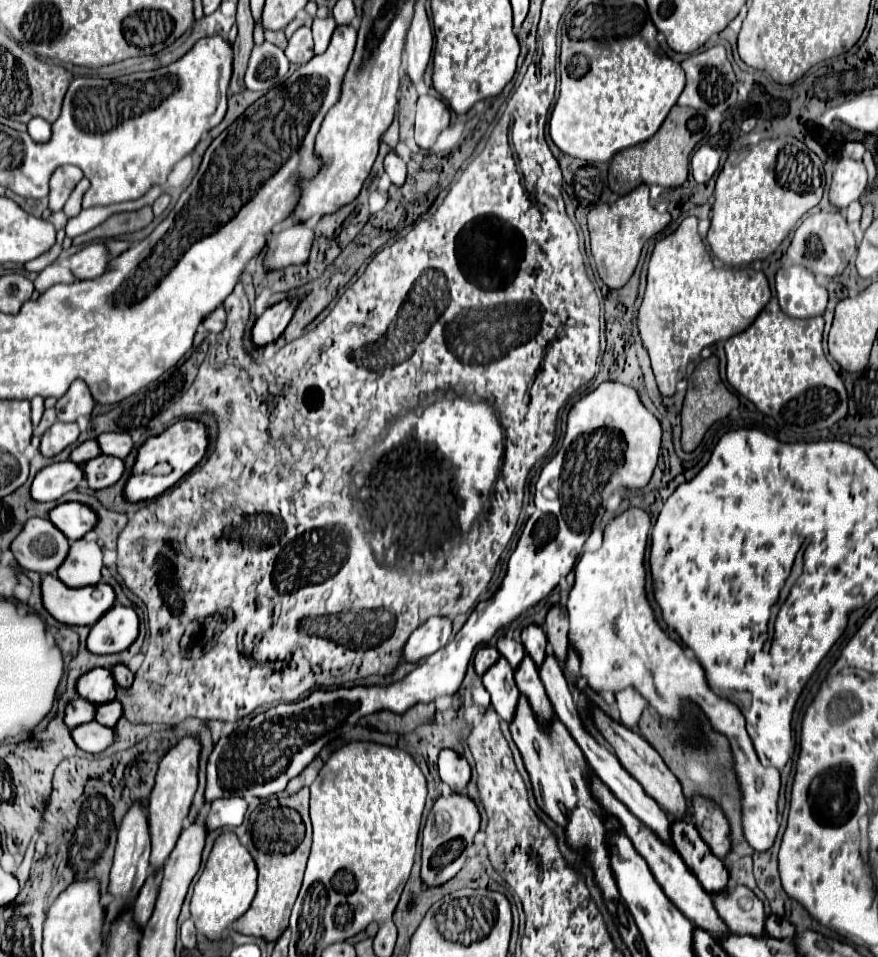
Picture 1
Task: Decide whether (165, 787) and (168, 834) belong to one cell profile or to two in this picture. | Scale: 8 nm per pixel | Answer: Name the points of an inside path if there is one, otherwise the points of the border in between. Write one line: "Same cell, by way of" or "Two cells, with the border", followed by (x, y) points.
Same cell, by way of (160, 811)

